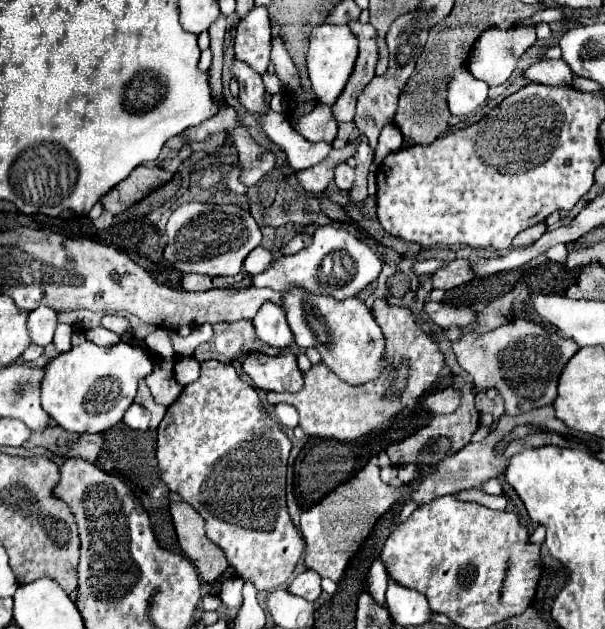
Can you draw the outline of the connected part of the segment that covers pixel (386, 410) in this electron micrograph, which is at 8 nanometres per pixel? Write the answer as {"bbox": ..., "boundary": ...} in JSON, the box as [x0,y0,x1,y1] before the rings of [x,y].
{"bbox":[268,300,444,442],"boundary":[[[376,300],[372,314],[384,332],[388,356],[388,368],[378,380],[364,384],[364,388],[350,388],[350,384],[344,384],[326,364],[318,364],[304,374],[304,388],[300,392],[268,392],[268,402],[286,402],[298,410],[300,428],[308,436],[350,442],[358,436],[366,436],[372,430],[384,428],[386,422],[394,418],[402,408],[414,404],[436,382],[440,370],[444,368],[442,352],[432,342],[432,338],[414,324],[412,312],[408,308],[392,306],[386,300]]]}

